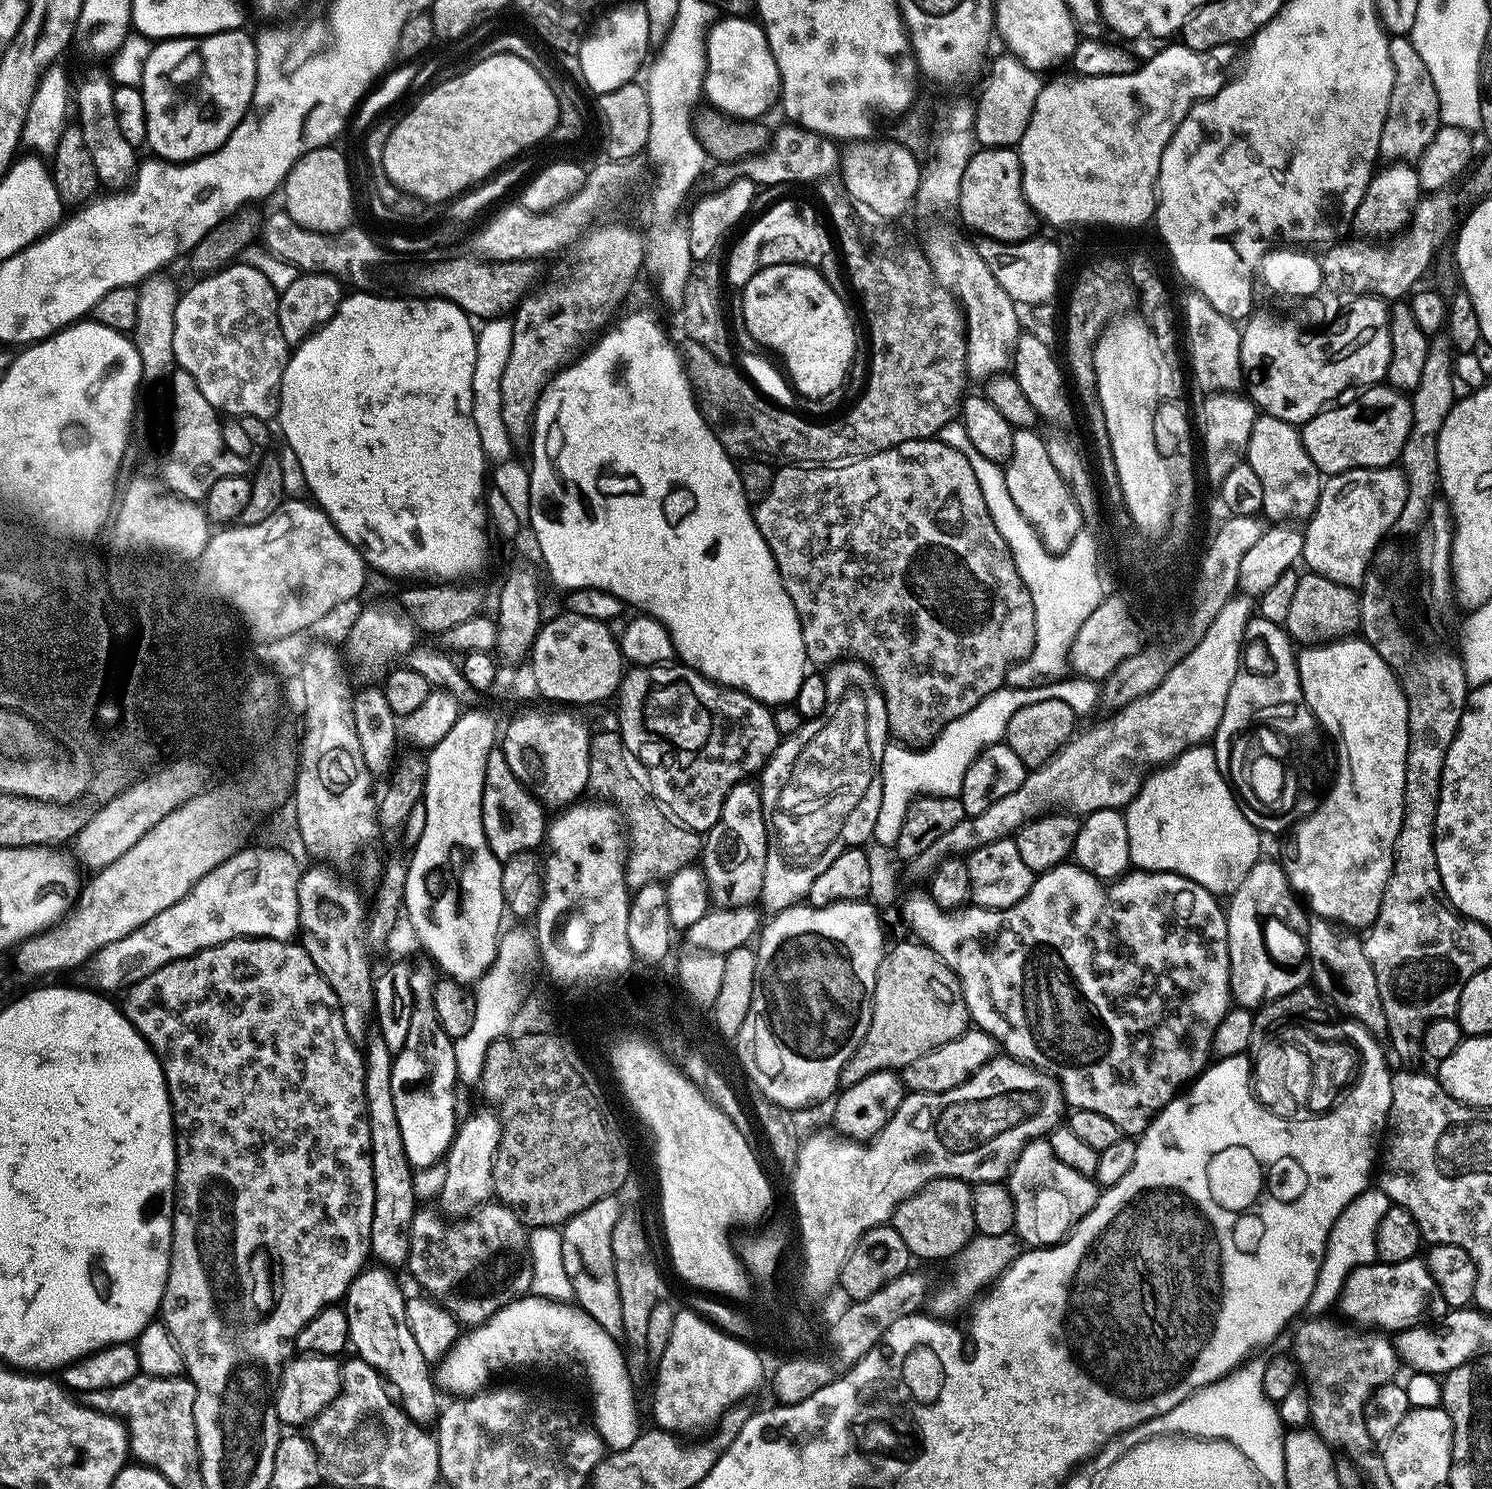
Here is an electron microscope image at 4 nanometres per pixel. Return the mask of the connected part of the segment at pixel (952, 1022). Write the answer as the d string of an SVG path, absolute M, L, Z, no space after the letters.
M919 942L911 943L896 944L893 948L891 945L878 966L870 1026L856 1053L842 1066L841 1089L862 1082L862 1078L875 1072L903 1070L914 1058L922 1058L922 1054L954 1042L954 1038L970 1027L960 979L940 961L934 950Z

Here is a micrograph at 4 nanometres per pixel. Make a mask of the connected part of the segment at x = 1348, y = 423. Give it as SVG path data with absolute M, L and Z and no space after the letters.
M1381 382L1368 386L1357 400L1329 406L1300 428L1306 454L1321 474L1345 472L1351 468L1387 468L1400 458L1412 425L1412 402L1401 389Z

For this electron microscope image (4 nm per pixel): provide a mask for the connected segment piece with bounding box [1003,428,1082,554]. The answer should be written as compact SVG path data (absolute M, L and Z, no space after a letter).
M1017 428L1012 433L1012 453L1003 465L1006 488L1014 505L1022 515L1037 529L1045 547L1060 554L1069 546L1071 540L1082 530L1080 508L1072 496L1072 489L1054 470L1050 454L1046 454L1044 437L1031 428Z

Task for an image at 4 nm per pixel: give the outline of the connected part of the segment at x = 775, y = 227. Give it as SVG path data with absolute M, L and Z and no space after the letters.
M780 200L773 208L768 208L744 233L740 241L728 252L728 264L726 260L726 284L736 290L743 290L746 282L754 278L762 269L779 264L806 264L809 268L819 269L822 258L826 252L833 250L834 240L829 229L824 229L822 221L816 217L816 212L808 204L799 204L796 200Z

